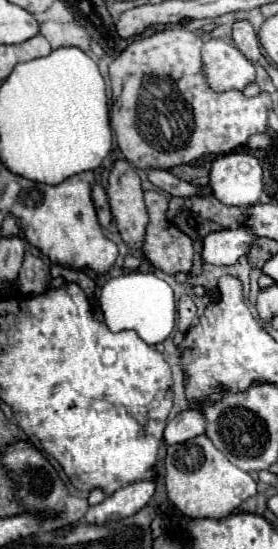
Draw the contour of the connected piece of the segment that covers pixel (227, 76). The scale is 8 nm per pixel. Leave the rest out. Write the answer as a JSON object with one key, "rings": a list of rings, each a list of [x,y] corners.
{"rings":[[[210,38],[202,48],[204,74],[212,90],[244,90],[256,78],[256,66],[234,44]]]}

